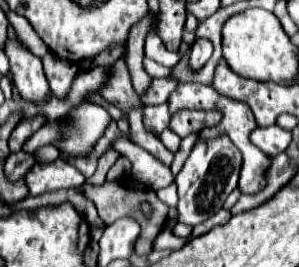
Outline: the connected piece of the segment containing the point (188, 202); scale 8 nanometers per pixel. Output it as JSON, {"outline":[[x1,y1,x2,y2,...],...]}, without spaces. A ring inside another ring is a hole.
{"outline":[[214,138,214,140,198,140,176,176,176,186,178,186,178,222,196,226,204,220,208,220,212,214,216,214,228,194,238,186,238,174,240,174,242,158,236,146,230,142,230,138]]}

